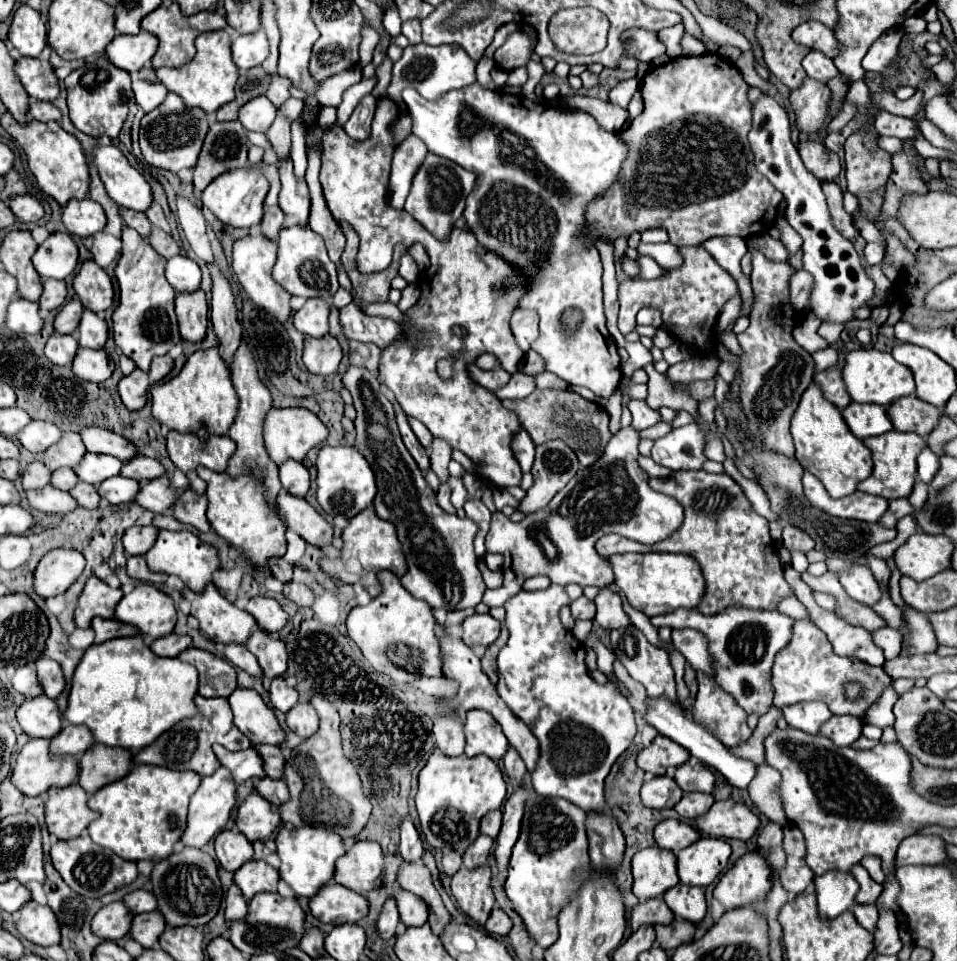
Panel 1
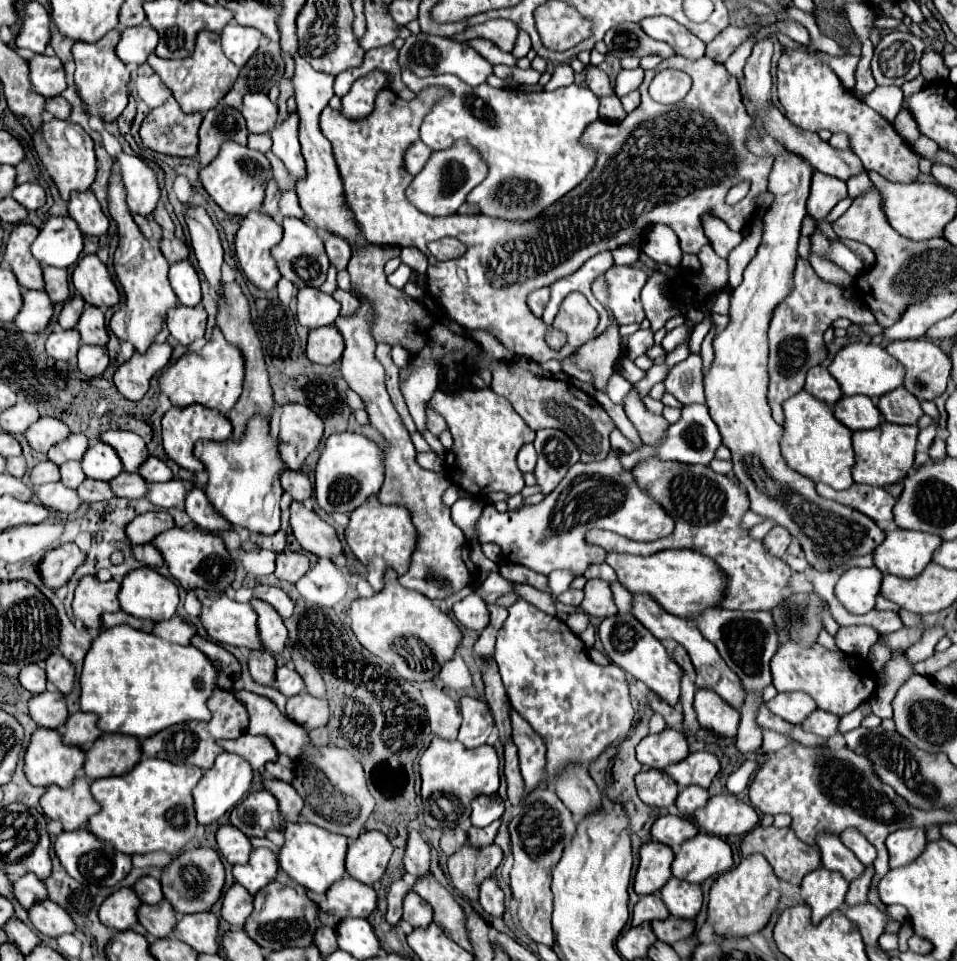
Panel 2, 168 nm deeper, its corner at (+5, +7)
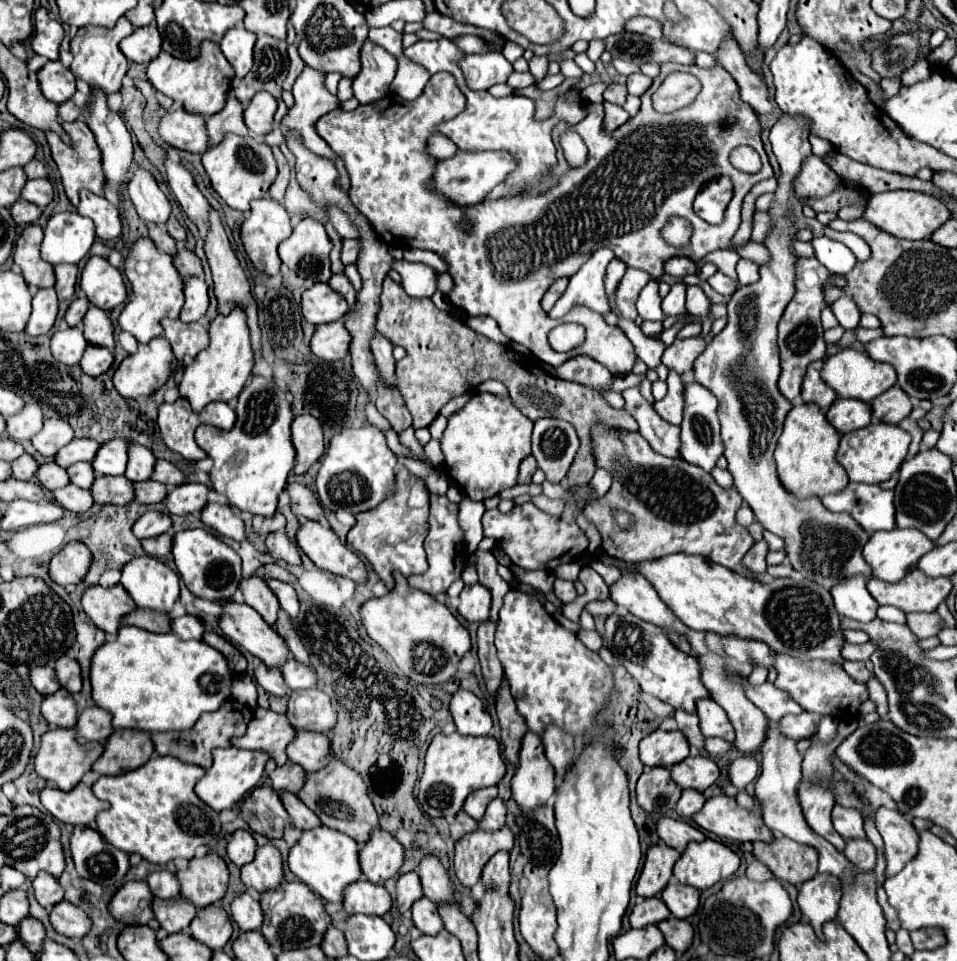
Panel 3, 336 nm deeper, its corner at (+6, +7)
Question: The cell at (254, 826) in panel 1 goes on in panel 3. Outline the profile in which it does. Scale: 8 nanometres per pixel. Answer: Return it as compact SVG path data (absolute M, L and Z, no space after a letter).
M257 787L239 807L243 821L253 833L265 835L269 839L283 837L285 827L291 825L287 811L283 809L277 791L267 787Z

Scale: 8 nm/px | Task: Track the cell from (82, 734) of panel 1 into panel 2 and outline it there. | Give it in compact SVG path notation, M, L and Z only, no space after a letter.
M78 711L78 713L70 715L64 729L62 729L64 731L64 743L88 749L102 735L102 731L98 729L96 723L98 723L98 719L92 713Z

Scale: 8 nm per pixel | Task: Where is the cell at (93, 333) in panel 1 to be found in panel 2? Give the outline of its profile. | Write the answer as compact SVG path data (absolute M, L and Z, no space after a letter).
M86 305L84 315L80 317L76 329L82 335L82 341L88 345L106 345L108 343L108 331L106 331L106 321L102 309L94 305Z

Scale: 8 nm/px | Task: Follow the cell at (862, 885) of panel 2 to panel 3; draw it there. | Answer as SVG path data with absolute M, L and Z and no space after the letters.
M855 839L847 841L843 855L857 867L861 873L869 873L875 867L875 849L869 839Z

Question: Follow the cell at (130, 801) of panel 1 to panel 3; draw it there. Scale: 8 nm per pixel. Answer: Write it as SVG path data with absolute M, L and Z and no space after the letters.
M153 755L145 765L141 765L131 773L117 775L117 777L99 777L91 789L95 791L97 799L107 801L111 807L97 815L97 831L113 847L125 853L137 853L151 863L167 863L177 857L191 859L199 845L209 845L209 841L213 839L213 821L215 821L215 835L219 833L219 825L221 825L219 813L211 811L193 791L195 783L203 775L205 775L203 767L181 763L175 757Z

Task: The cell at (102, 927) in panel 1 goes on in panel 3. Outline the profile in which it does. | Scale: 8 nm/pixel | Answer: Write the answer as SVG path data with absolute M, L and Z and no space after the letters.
M143 881L125 883L111 899L109 913L125 925L147 925L153 919L151 891Z

